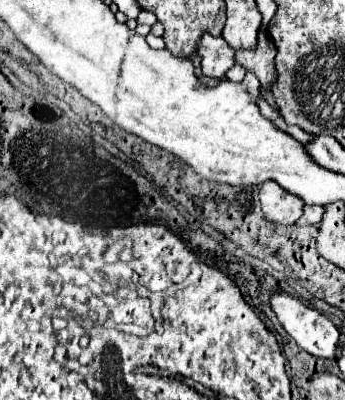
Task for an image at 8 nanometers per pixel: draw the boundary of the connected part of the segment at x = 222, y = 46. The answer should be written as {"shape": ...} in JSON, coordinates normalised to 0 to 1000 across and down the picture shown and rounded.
{"shape":[[[588,83],[577,98],[571,138],[583,143],[583,178],[594,193],[646,198],[652,178],[681,163],[681,128],[664,118],[664,108],[646,93],[617,93],[606,83]]]}

